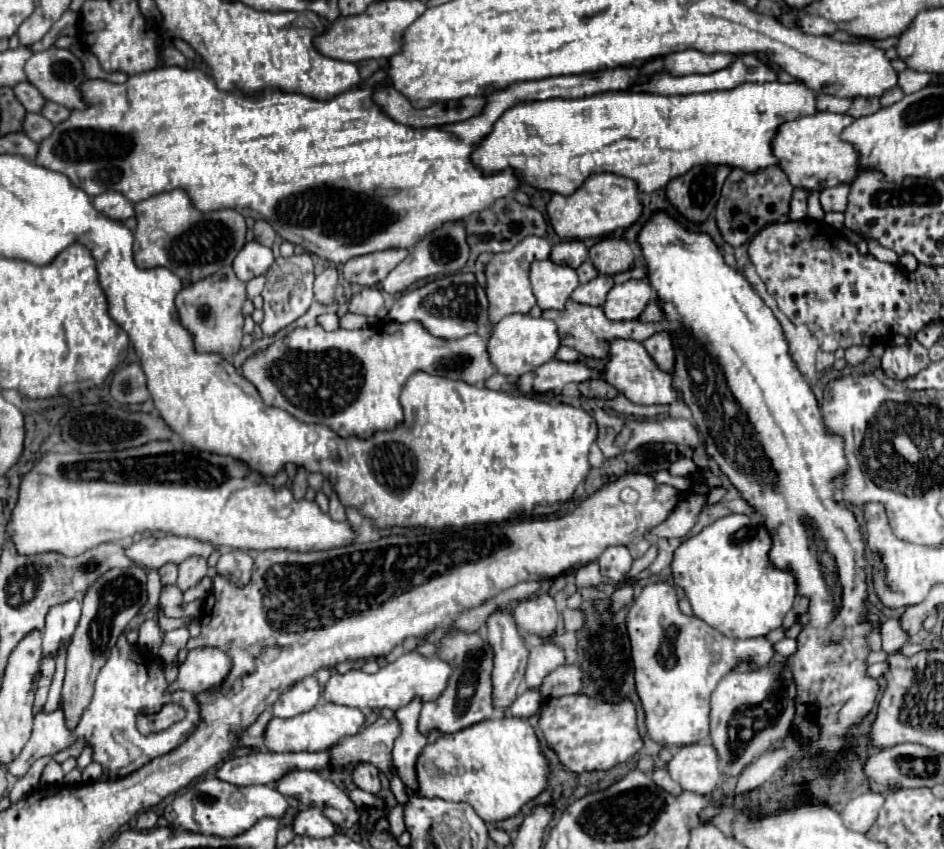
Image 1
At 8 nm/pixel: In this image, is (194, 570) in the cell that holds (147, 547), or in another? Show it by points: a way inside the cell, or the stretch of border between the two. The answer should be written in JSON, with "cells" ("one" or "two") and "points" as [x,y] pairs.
{"cells":"two","points":[[177,565],[182,564],[184,560],[187,560],[191,557],[202,557],[207,559]]}

